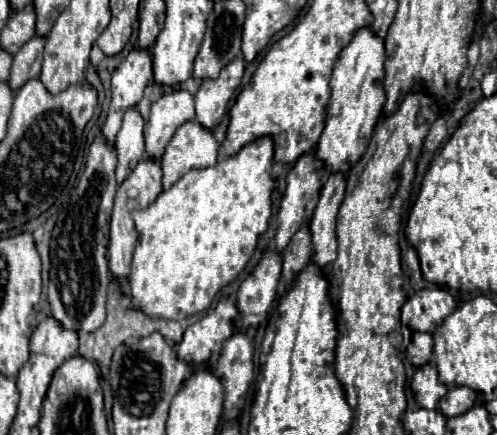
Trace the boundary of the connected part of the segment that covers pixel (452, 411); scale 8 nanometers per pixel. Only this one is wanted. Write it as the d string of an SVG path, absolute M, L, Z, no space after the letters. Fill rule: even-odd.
M456 386L456 388L450 388L448 394L440 400L438 410L448 418L460 416L462 412L468 412L474 406L474 400L476 400L474 390L470 390L466 386Z

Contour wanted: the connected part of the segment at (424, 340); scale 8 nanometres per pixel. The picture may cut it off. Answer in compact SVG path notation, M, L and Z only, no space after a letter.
M414 332L412 342L406 348L406 360L414 366L422 366L430 360L432 354L432 336L426 332Z

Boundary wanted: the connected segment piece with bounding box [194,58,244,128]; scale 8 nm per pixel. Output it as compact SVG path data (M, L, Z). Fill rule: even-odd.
M236 58L230 62L216 80L204 80L200 90L196 92L196 122L204 128L220 124L230 98L240 86L244 74L244 60Z

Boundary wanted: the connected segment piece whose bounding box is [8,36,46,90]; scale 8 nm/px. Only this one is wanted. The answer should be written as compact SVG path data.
M34 36L14 54L12 74L8 80L12 90L18 90L26 80L30 80L34 76L40 76L44 44L46 44L46 36Z

